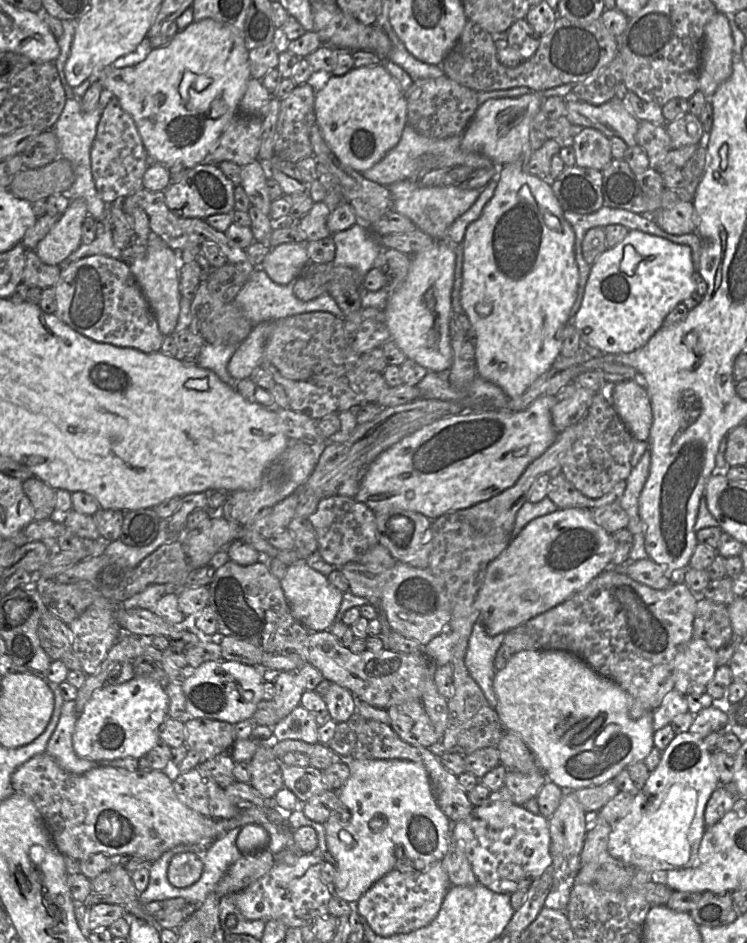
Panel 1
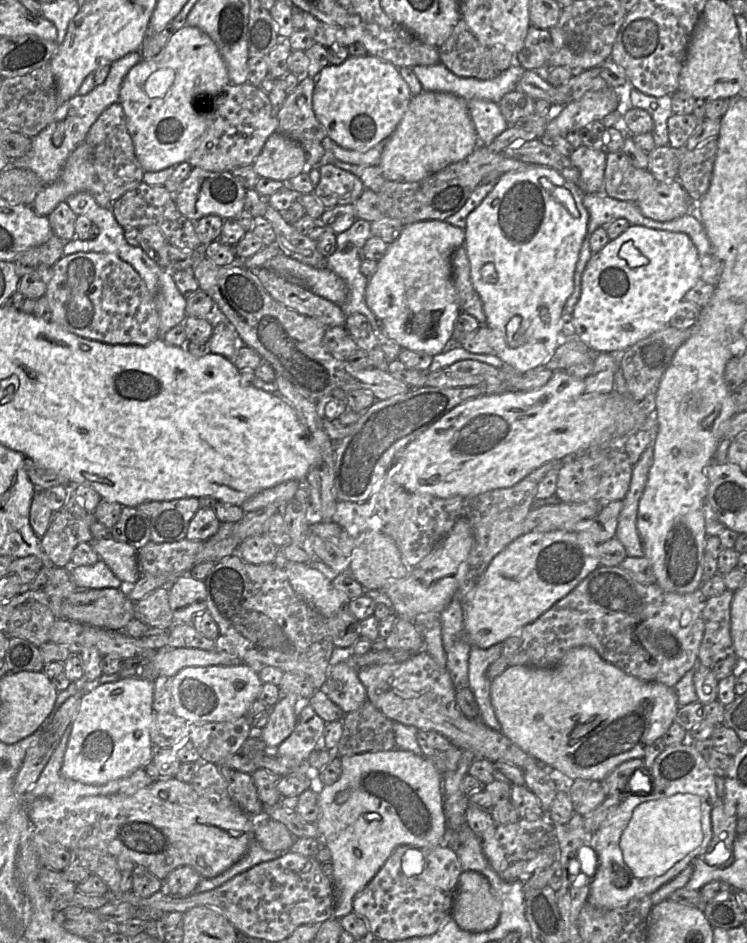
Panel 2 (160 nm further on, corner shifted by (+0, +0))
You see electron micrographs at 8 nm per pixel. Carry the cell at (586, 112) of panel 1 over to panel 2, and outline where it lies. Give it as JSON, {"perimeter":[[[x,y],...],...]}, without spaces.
{"perimeter":[[[525,70],[519,79],[516,90],[522,91],[534,100],[546,100],[554,106],[564,106],[563,94],[550,85],[546,78],[549,70]]]}

